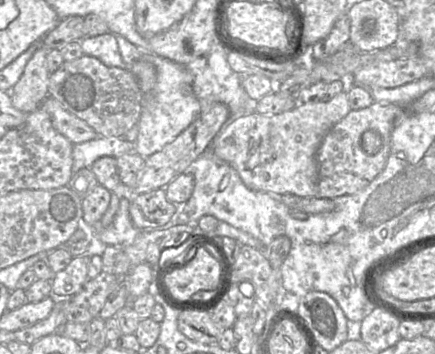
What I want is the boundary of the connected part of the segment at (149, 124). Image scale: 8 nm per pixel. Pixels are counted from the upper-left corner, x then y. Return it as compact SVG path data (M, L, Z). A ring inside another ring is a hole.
M115 35L122 59L127 69L132 70L136 61L146 61L154 65L157 81L152 92L143 94L142 111L138 121L138 137L134 152L147 158L173 142L200 115L201 104L192 88L193 77L188 69L151 51L139 48L121 35Z

